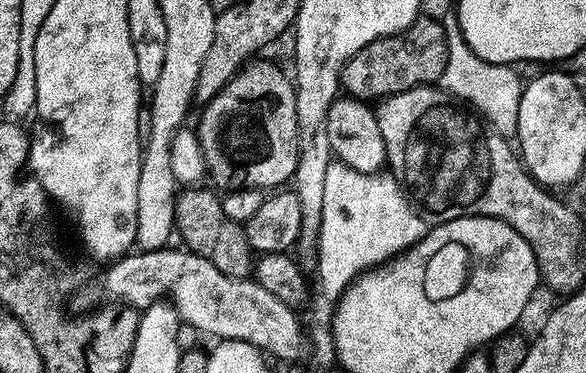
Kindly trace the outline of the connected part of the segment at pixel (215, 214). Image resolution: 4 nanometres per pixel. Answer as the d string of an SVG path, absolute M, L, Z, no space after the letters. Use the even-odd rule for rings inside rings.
M192 185L177 194L175 230L184 238L183 246L187 250L210 261L230 277L247 279L254 267L254 252L244 236L243 226L224 215L221 196L212 191L207 191L204 185Z

